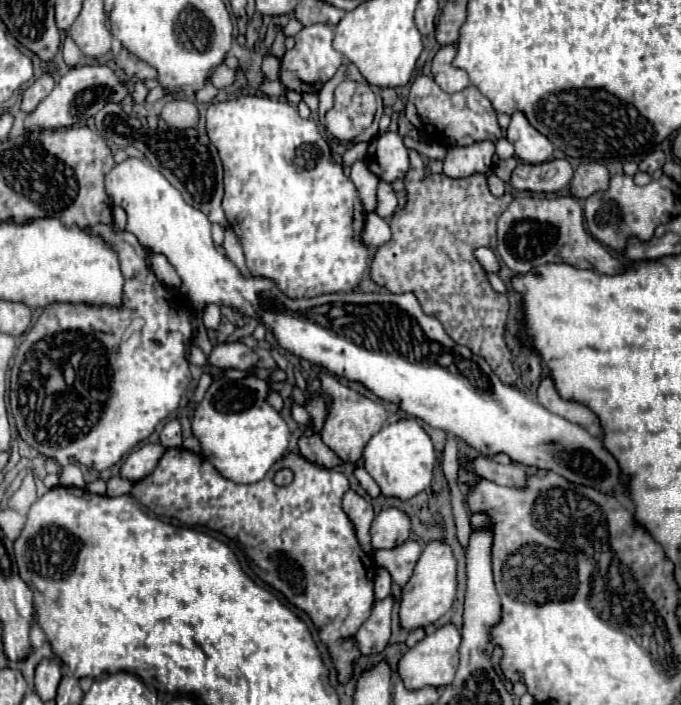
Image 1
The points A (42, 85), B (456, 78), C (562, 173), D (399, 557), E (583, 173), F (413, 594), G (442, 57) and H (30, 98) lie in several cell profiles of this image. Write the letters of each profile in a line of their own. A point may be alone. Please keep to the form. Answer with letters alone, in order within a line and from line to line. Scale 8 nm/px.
A H
B G
C
D
E
F

